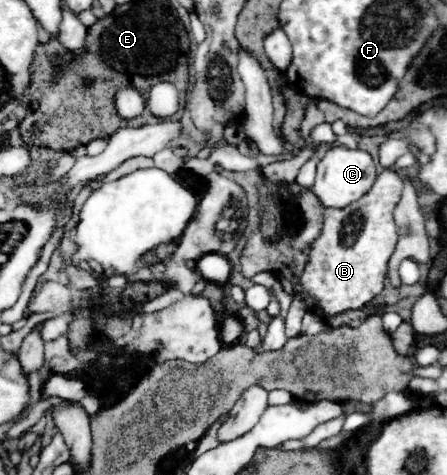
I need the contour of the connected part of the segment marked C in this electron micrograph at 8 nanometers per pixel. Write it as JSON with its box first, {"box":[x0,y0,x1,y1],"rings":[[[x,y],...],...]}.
{"box":[313,146,377,208],"rings":[[[333,146],[327,150],[327,154],[323,156],[323,160],[319,160],[317,164],[317,178],[313,184],[313,194],[321,200],[323,206],[331,206],[331,208],[345,208],[351,202],[355,202],[357,198],[361,198],[375,182],[377,178],[377,162],[375,158],[357,148],[345,148],[345,146]]]}

